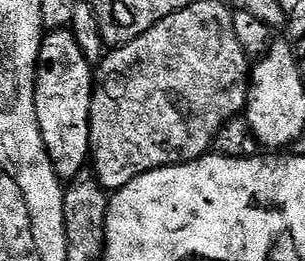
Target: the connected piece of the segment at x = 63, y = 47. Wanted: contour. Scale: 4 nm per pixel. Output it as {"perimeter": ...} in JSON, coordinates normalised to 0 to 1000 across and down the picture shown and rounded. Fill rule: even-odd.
{"perimeter":[[[230,107],[164,115],[144,138],[141,176],[128,184],[128,272],[115,287],[115,406],[121,410],[121,471],[134,487],[134,517],[148,563],[167,598],[197,682],[243,686],[289,644],[292,605],[305,586],[298,552],[298,383],[311,372],[318,322],[305,249],[272,222],[272,188],[252,146],[233,130]]]}

